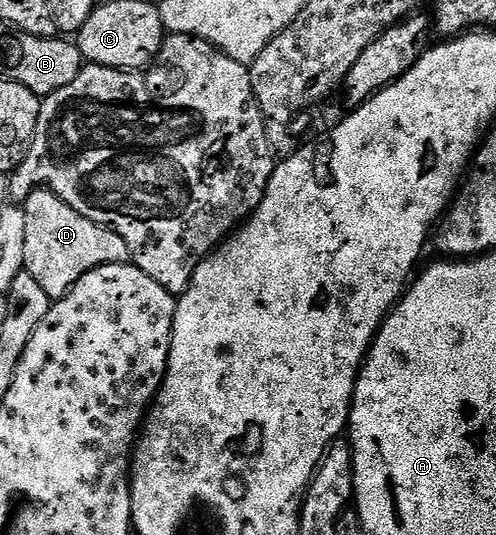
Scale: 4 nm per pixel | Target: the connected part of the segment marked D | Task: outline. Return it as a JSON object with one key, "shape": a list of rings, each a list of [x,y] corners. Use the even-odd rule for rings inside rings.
{"shape":[[[49,189],[35,190],[22,203],[21,209],[25,220],[23,269],[37,279],[37,284],[41,284],[53,300],[62,298],[85,272],[130,259],[129,248],[117,232],[81,216],[81,212],[69,208],[65,200]]]}

